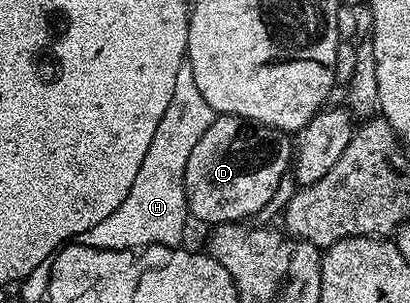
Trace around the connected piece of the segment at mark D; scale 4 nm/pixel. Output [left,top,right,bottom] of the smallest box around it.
[184,114,294,225]

